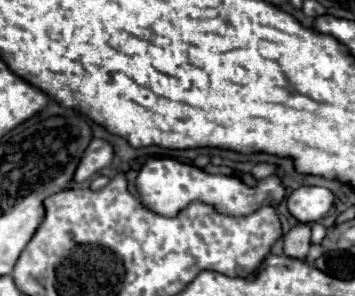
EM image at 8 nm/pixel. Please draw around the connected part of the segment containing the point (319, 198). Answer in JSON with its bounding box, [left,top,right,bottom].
[288,187,334,223]

